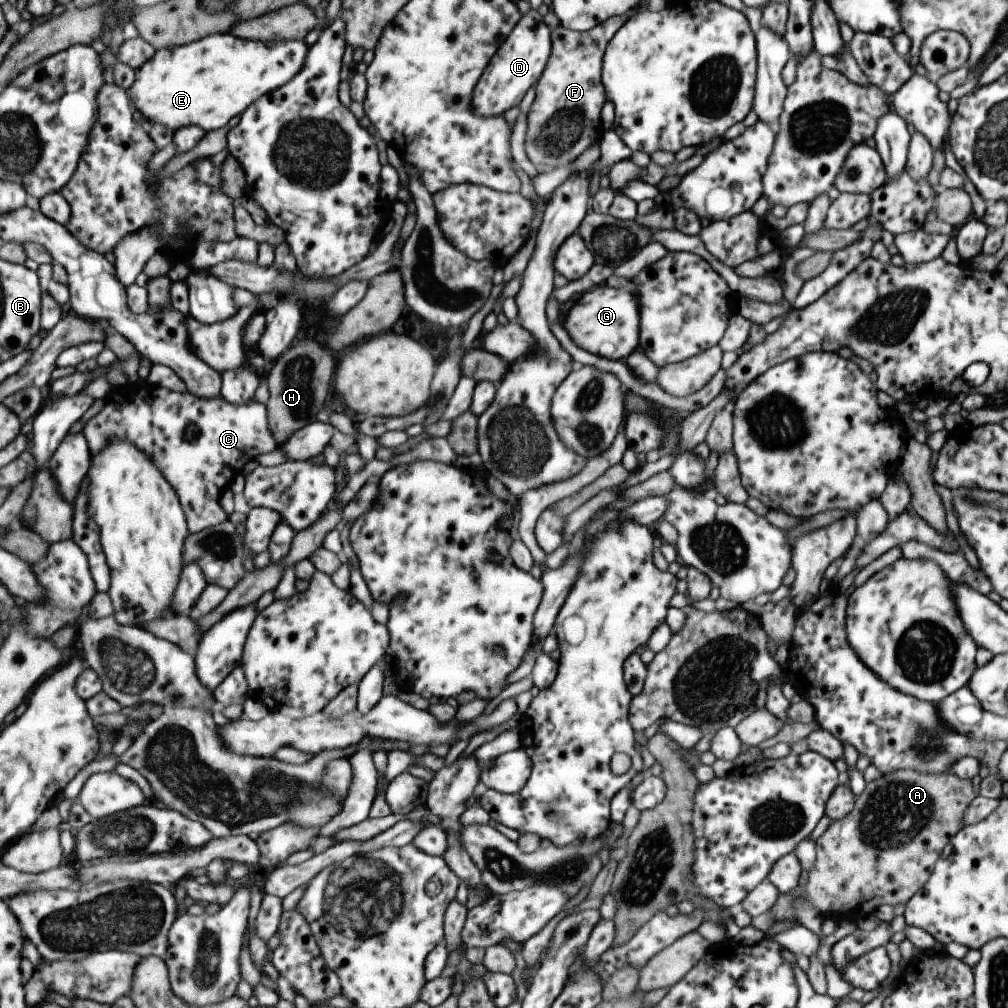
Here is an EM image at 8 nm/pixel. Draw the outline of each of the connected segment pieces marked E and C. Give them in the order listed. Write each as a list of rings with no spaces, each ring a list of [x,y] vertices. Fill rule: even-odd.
[[[217,33],[206,36],[182,47],[161,49],[141,68],[135,70],[135,80],[128,89],[132,104],[143,114],[143,120],[161,123],[174,130],[197,125],[206,130],[226,127],[235,116],[241,116],[249,105],[262,96],[282,87],[303,70],[311,48],[305,41],[252,41],[231,33]]]
[[[128,382],[118,388],[113,387],[105,395],[104,401],[103,410],[90,418],[82,430],[88,438],[92,456],[100,455],[110,443],[118,441],[135,443],[156,462],[174,486],[188,515],[188,527],[191,533],[198,533],[225,522],[229,515],[219,504],[223,490],[227,490],[227,486],[231,486],[235,478],[245,472],[245,464],[249,460],[255,460],[258,454],[273,452],[279,446],[269,428],[268,407],[256,401],[249,405],[235,406],[222,396],[202,399],[189,391],[174,392],[148,382]]]

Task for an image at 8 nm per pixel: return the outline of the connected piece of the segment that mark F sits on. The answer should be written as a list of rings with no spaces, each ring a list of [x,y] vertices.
[[[637,10],[608,18],[589,32],[574,31],[562,24],[552,30],[552,56],[536,84],[536,96],[527,116],[525,151],[537,174],[566,167],[603,138],[601,110],[607,97],[603,82],[605,49],[620,26]]]

